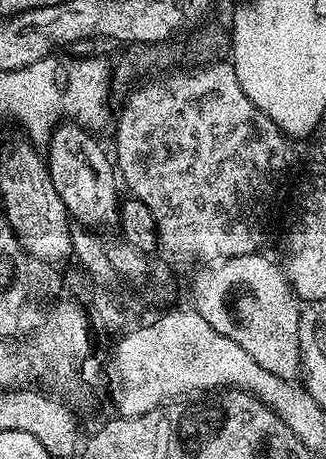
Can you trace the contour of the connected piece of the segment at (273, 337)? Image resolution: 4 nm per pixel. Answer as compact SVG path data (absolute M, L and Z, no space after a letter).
M264 254L250 256L234 256L232 260L212 263L195 280L195 311L217 330L217 334L225 334L225 338L237 342L245 354L253 357L253 362L261 366L261 370L269 370L282 380L294 381L300 375L299 366L299 313L301 301L295 295L287 280L287 273L279 268Z

